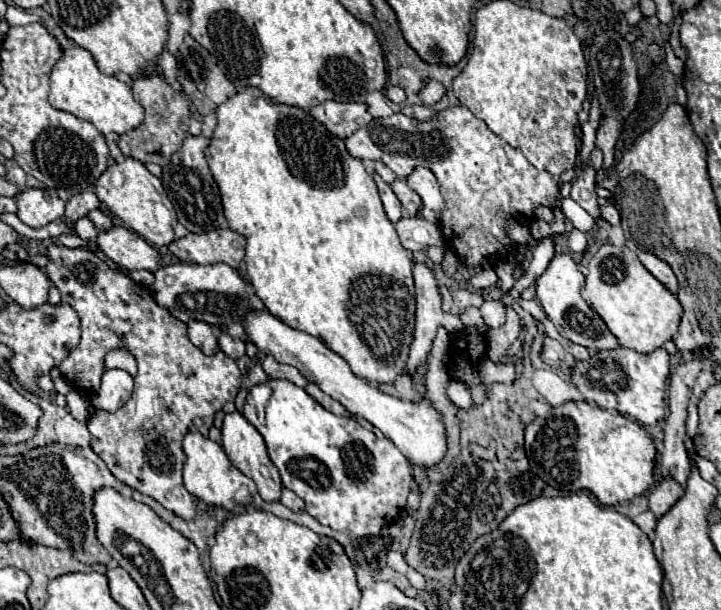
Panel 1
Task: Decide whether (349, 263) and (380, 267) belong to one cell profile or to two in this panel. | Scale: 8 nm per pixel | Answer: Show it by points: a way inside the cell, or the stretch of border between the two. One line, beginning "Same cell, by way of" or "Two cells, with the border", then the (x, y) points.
Same cell, by way of (365, 255)

